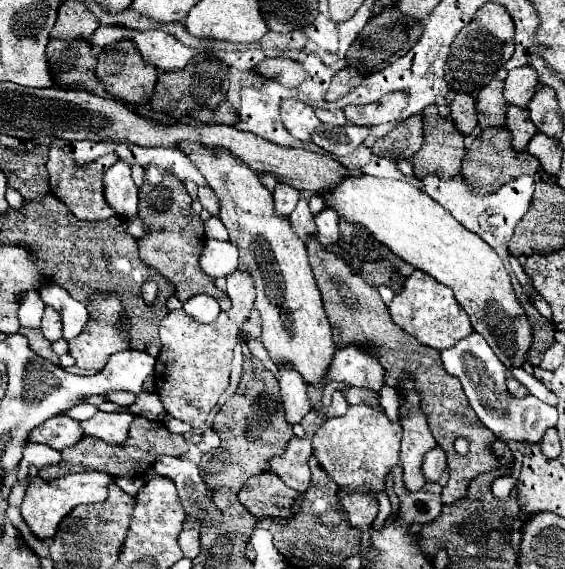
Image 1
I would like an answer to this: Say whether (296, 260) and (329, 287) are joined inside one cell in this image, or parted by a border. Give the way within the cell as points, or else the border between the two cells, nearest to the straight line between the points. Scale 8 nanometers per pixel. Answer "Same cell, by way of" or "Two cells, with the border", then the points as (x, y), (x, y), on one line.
Two cells, with the border (306, 243), (309, 263), (332, 329), (334, 346), (337, 349)

